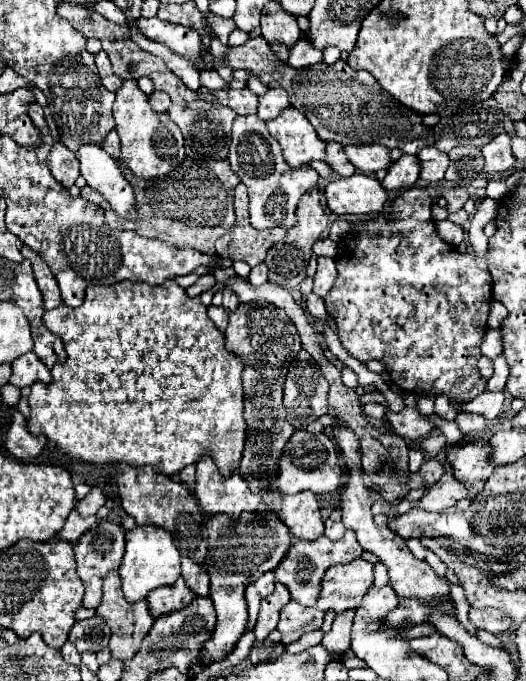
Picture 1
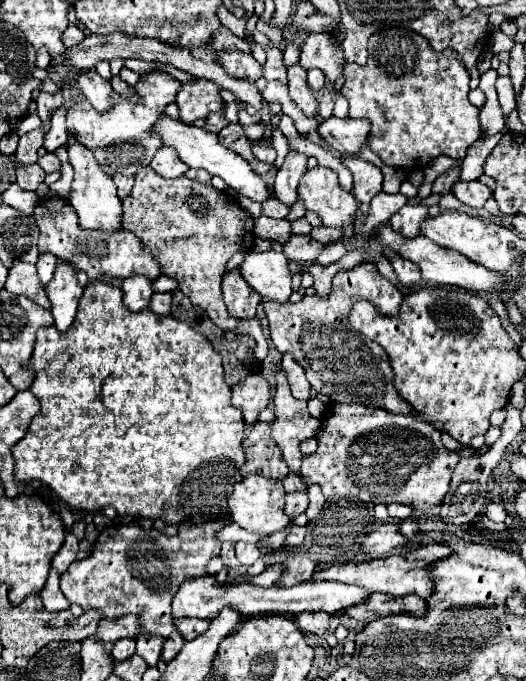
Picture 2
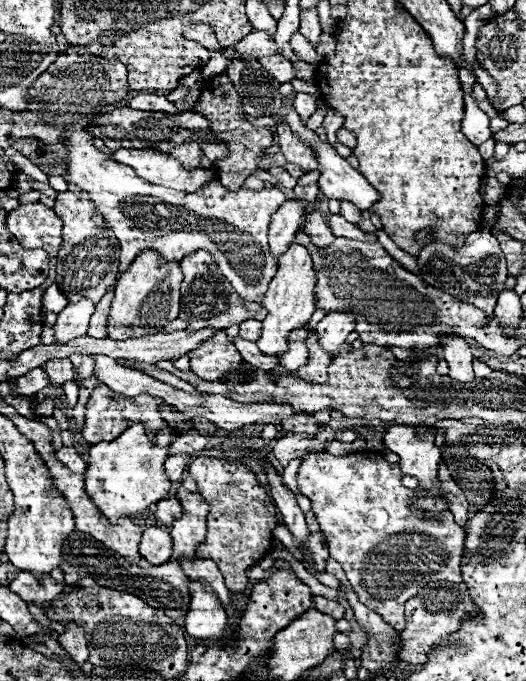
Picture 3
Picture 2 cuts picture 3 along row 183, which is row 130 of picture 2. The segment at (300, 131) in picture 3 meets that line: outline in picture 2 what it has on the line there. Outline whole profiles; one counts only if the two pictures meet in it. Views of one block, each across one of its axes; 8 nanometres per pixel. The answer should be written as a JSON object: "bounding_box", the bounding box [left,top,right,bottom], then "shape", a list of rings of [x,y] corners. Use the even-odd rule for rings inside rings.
{"bounding_box":[318,116,370,154],"shape":[[[330,116],[318,126],[318,132],[328,142],[330,148],[338,152],[358,154],[360,146],[366,142],[368,128],[370,128],[368,120]]]}

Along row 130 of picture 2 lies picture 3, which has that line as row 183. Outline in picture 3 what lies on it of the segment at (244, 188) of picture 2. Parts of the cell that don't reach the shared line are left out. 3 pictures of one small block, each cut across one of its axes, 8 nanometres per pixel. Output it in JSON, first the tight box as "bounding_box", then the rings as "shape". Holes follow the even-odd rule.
{"bounding_box":[112,148,212,192],"shape":[[[122,148],[112,154],[116,162],[122,162],[136,170],[140,178],[146,178],[152,184],[168,186],[174,190],[186,190],[196,192],[204,184],[212,182],[212,176],[206,168],[194,168],[186,170],[176,158],[164,156],[162,152],[156,152],[152,148],[134,150],[134,148]]]}

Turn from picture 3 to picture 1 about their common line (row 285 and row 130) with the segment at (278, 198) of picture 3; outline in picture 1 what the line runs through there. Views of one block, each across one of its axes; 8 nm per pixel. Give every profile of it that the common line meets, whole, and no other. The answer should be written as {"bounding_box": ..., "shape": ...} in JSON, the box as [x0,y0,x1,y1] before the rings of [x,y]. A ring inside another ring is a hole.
{"bounding_box":[228,114,320,230],"shape":[[[256,114],[252,116],[236,116],[232,124],[232,142],[228,152],[228,162],[232,164],[232,170],[240,176],[240,180],[248,186],[250,196],[250,222],[258,230],[266,228],[290,228],[296,222],[296,204],[300,202],[300,196],[304,192],[312,190],[320,176],[310,166],[302,168],[290,168],[286,160],[282,158],[280,144],[276,138],[270,136],[266,122],[262,122]]]}

